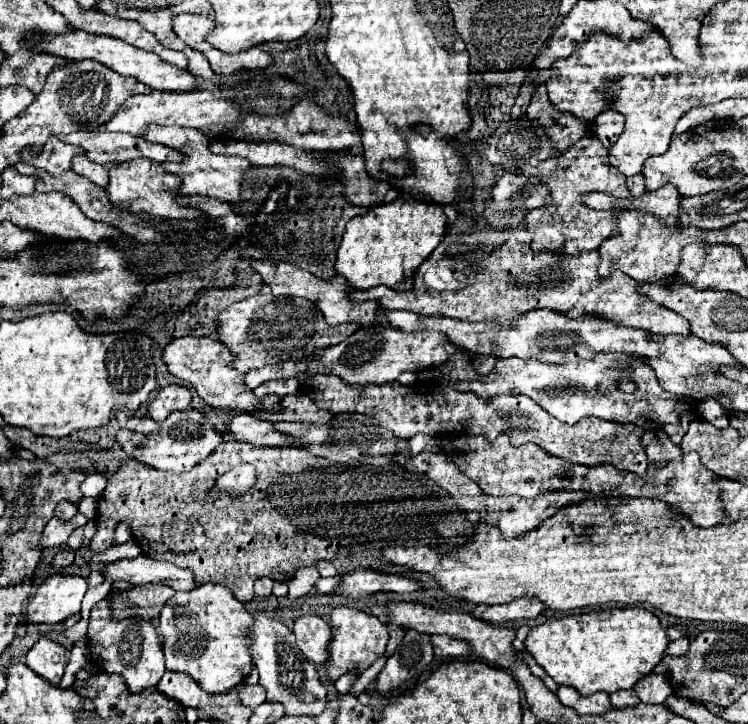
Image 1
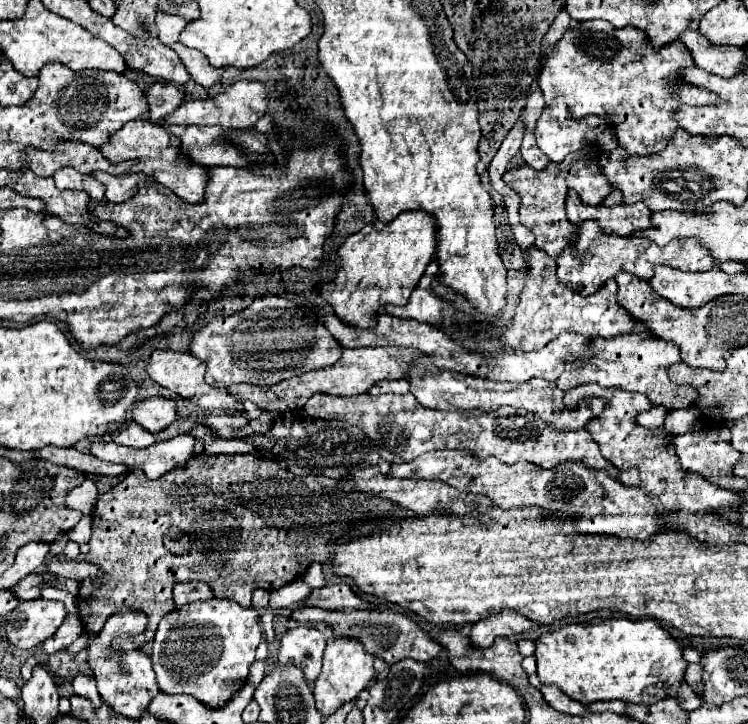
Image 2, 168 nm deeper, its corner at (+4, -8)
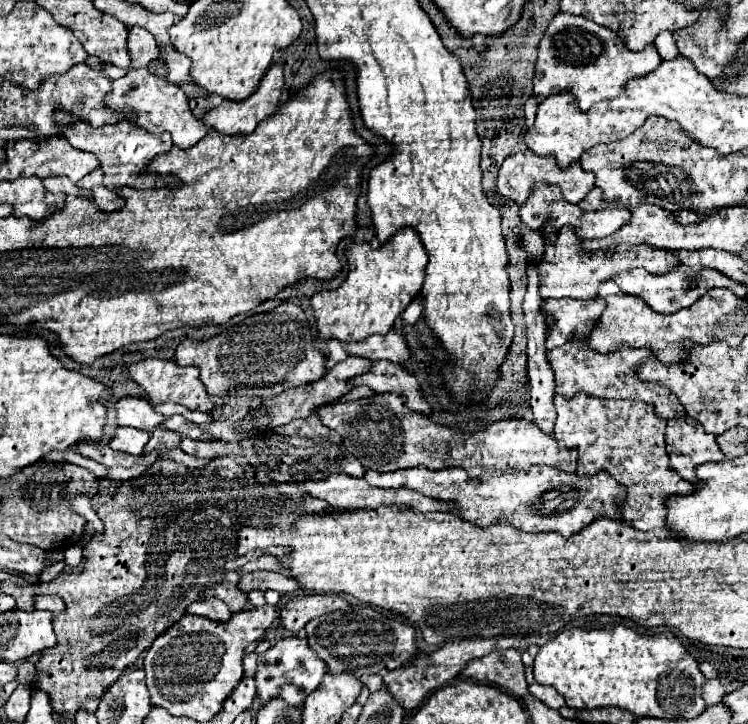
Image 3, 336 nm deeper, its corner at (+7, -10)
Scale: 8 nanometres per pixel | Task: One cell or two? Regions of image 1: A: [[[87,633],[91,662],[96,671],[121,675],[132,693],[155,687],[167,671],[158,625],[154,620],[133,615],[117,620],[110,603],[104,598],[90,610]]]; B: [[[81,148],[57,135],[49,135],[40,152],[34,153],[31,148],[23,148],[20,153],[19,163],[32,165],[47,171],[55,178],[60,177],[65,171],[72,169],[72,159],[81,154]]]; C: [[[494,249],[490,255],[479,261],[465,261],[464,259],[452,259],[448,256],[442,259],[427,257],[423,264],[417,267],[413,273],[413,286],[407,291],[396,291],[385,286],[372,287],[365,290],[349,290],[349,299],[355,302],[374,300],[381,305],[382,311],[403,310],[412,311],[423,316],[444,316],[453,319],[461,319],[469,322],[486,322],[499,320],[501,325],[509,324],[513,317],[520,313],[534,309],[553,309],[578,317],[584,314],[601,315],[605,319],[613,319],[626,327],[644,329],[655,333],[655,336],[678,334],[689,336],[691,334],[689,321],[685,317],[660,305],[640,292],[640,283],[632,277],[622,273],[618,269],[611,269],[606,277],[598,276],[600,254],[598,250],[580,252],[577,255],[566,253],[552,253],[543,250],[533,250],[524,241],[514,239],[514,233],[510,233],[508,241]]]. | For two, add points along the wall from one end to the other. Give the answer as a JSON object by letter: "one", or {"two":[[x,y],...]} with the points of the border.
{"A":"one","B":"one","C":"one"}

